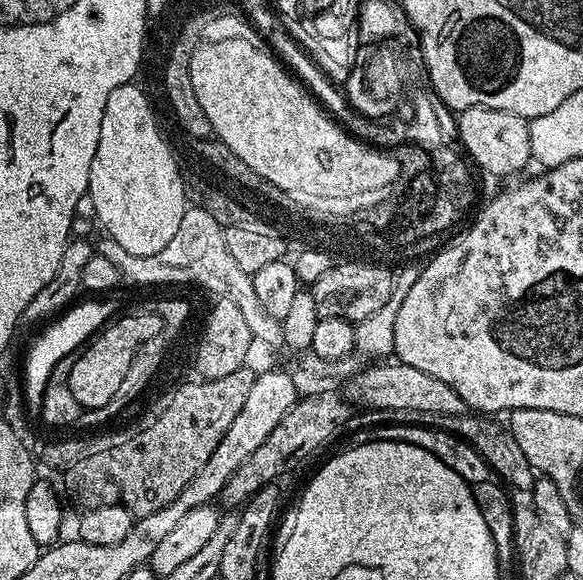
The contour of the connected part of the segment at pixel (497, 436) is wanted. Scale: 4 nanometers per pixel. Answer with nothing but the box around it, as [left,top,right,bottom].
[388,410,536,492]

